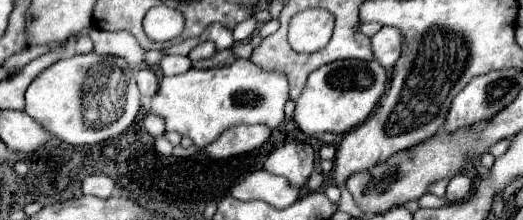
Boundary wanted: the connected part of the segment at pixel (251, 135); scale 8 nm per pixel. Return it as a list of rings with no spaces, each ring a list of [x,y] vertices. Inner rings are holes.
[[[238,124],[238,126],[226,128],[212,144],[204,146],[204,152],[214,160],[240,156],[260,148],[270,138],[270,134],[272,130],[264,124],[254,124],[254,126]]]

